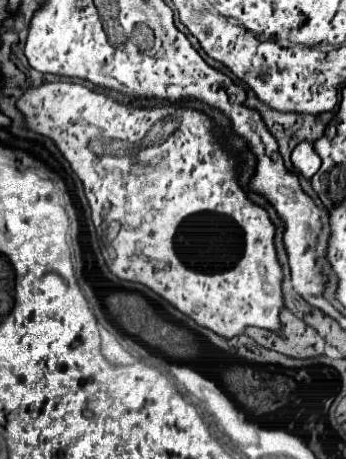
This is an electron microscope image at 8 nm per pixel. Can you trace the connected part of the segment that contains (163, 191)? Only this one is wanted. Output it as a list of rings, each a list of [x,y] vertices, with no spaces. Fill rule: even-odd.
[[[69,81],[31,88],[17,100],[17,108],[25,114],[31,130],[49,136],[57,144],[73,172],[85,184],[85,196],[91,206],[91,218],[97,228],[103,258],[117,278],[149,286],[199,326],[205,326],[219,336],[233,338],[241,334],[245,326],[279,332],[283,274],[273,246],[275,228],[269,222],[269,214],[247,200],[245,192],[237,186],[235,160],[213,136],[211,120],[205,114],[187,110],[178,103],[161,103],[157,108],[131,108],[129,104],[107,98],[95,88]],[[167,116],[175,118],[177,128],[165,142],[143,146],[147,132]],[[93,140],[99,140],[103,146],[101,152],[109,154],[95,154],[91,148]],[[133,144],[139,146],[139,150],[131,150]],[[111,224],[117,224],[117,236],[109,232]]]

